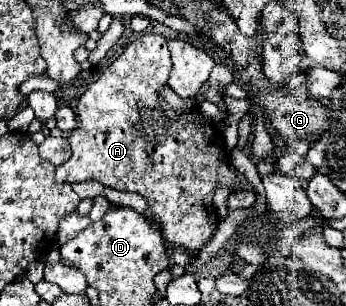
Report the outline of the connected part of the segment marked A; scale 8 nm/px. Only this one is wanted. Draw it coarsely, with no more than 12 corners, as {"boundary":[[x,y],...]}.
{"boundary":[[146,33],[78,99],[58,182],[144,195],[200,251],[232,187],[220,129],[158,95]]}

